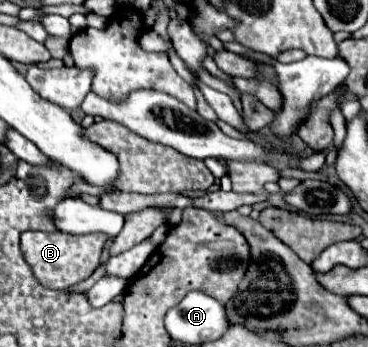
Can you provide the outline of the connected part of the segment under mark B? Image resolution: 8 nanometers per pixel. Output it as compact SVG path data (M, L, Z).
M24 231L20 237L20 251L30 265L34 277L40 285L52 287L70 287L94 273L100 265L100 253L106 235L68 235L68 233L42 233L42 231Z

